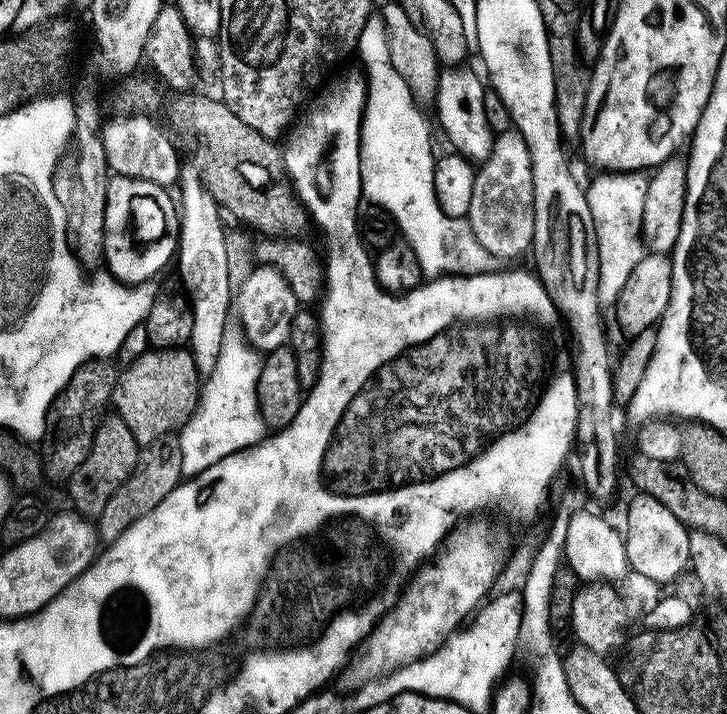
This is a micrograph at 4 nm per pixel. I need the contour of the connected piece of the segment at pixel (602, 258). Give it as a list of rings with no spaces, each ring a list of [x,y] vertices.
[[[604,174],[590,188],[587,189],[590,218],[598,229],[598,266],[604,272],[598,280],[606,280],[608,290],[608,276],[616,280],[616,274],[633,274],[637,266],[646,257],[645,243],[635,237],[640,234],[646,213],[647,179],[640,174]]]

